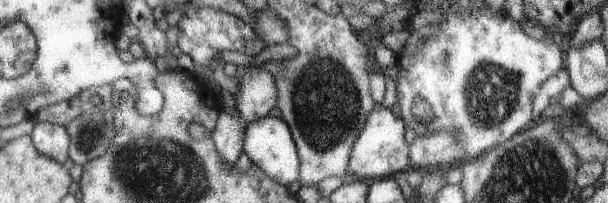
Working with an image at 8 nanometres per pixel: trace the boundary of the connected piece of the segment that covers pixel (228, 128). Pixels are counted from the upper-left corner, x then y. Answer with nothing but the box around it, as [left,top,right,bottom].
[210,109,244,168]

